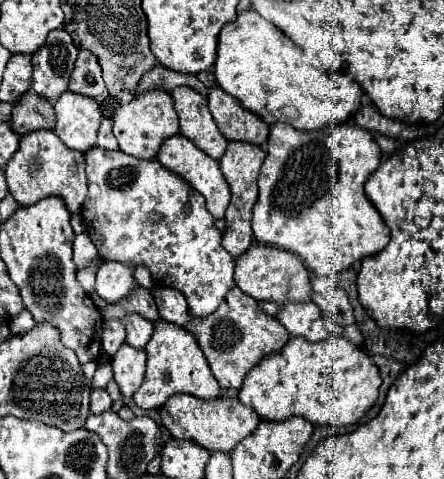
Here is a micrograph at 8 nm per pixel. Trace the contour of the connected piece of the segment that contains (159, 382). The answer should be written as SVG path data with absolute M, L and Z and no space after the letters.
M162 318L158 322L154 322L154 336L150 338L150 344L146 344L144 350L148 356L146 374L144 374L142 386L134 394L134 402L140 408L144 408L144 410L160 408L170 396L174 396L178 392L192 394L192 396L204 398L204 400L212 400L222 394L222 388L218 386L216 378L210 372L206 356L198 348L198 342L194 340L194 336L190 332L186 332L184 328L178 328L178 324L166 322Z

